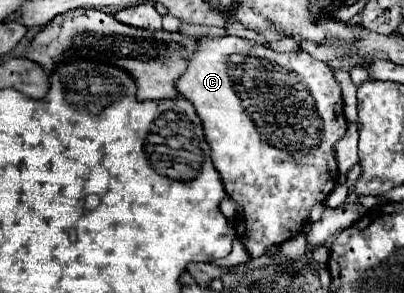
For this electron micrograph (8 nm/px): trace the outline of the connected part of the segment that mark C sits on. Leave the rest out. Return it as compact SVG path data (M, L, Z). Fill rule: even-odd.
M237 36L203 38L197 54L189 58L189 70L185 70L177 90L197 106L197 114L205 124L205 136L209 136L213 150L213 164L227 194L239 208L235 230L247 252L259 258L265 256L269 248L281 246L289 238L301 234L309 222L311 208L325 202L337 186L335 144L347 132L341 84L335 80L329 64L315 60L307 52L279 54Z

